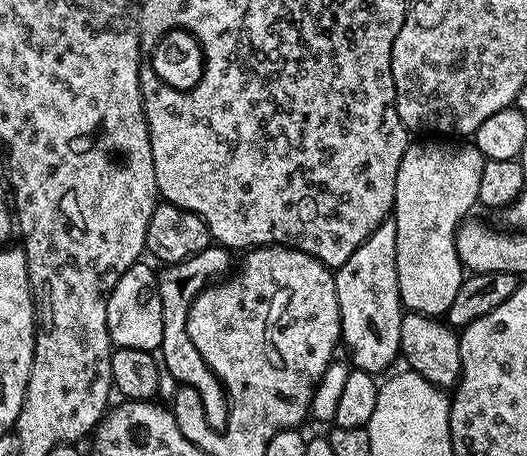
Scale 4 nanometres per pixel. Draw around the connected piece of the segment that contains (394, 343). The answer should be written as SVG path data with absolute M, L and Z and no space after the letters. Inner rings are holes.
M387 217L386 220L372 232L334 271L334 284L336 285L336 301L340 305L340 321L342 322L342 338L344 351L348 356L349 362L359 371L367 371L372 376L381 376L381 371L389 372L390 366L394 363L394 358L399 358L400 352L400 325L404 308L402 306L400 289L397 285L396 269L396 225L393 218Z

